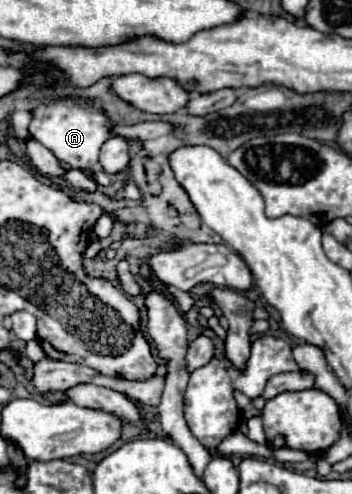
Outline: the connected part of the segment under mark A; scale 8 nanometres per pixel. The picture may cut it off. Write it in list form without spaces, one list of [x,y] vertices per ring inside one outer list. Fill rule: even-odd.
[[[54,103],[54,105],[40,105],[34,109],[34,119],[30,123],[32,139],[40,141],[48,147],[62,163],[74,169],[90,171],[98,163],[98,151],[104,141],[110,137],[112,121],[94,105],[78,107],[74,103]]]

